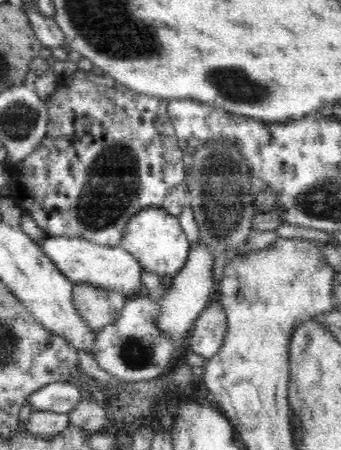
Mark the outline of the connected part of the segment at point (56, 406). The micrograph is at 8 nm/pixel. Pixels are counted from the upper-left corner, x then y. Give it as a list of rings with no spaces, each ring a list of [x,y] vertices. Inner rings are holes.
[[[53,382],[27,397],[32,411],[69,413],[81,401],[81,390],[71,382]]]

